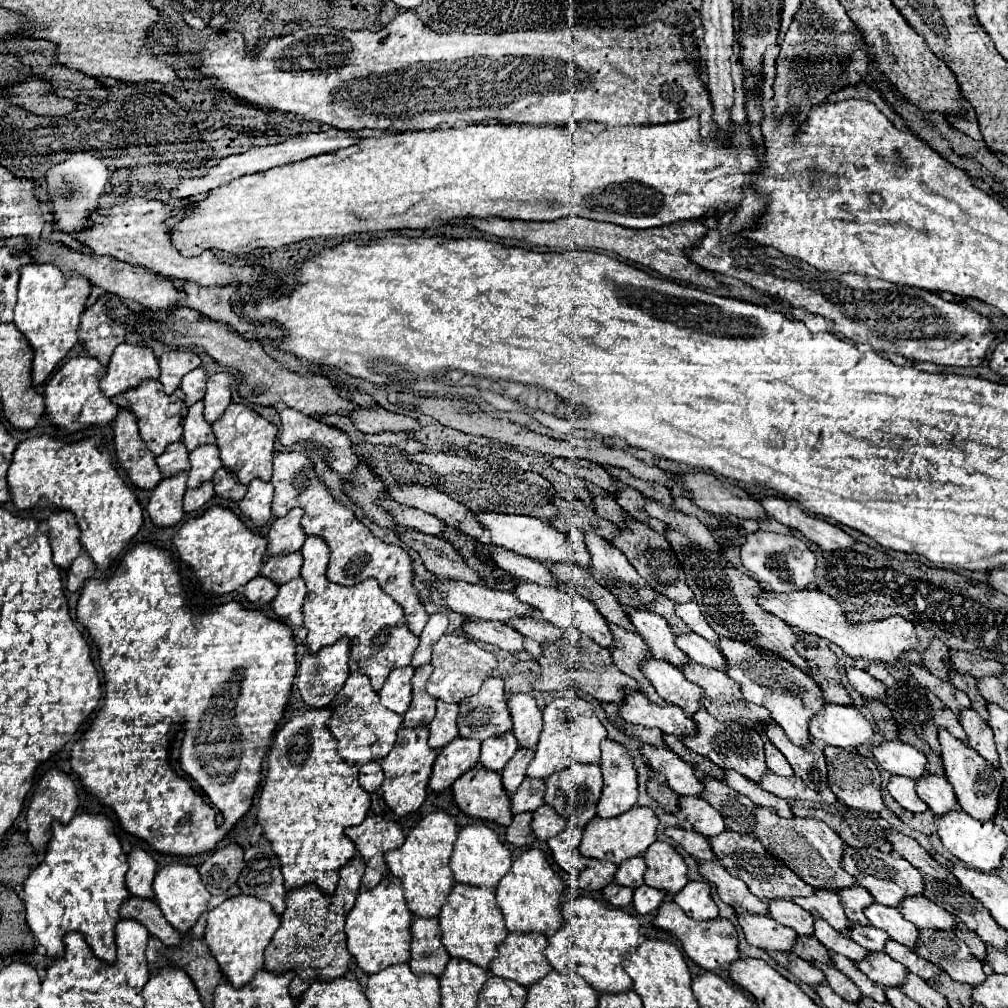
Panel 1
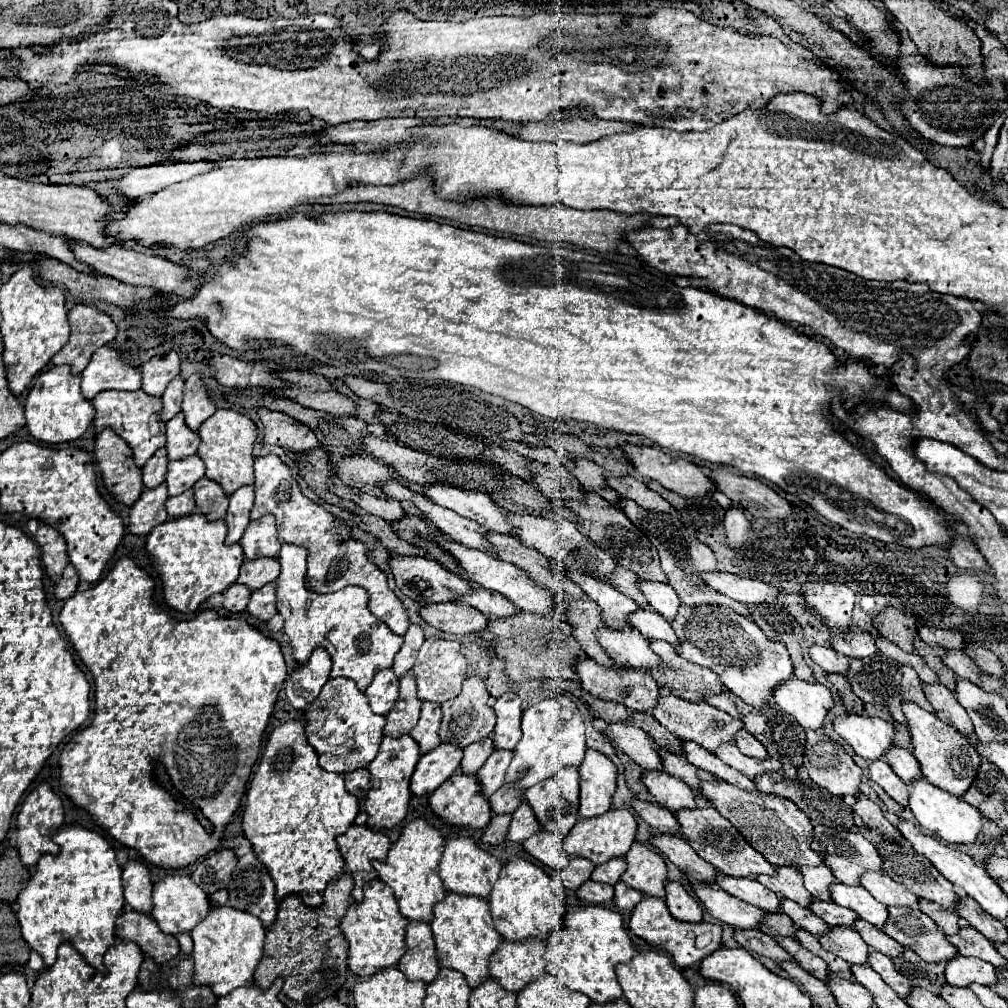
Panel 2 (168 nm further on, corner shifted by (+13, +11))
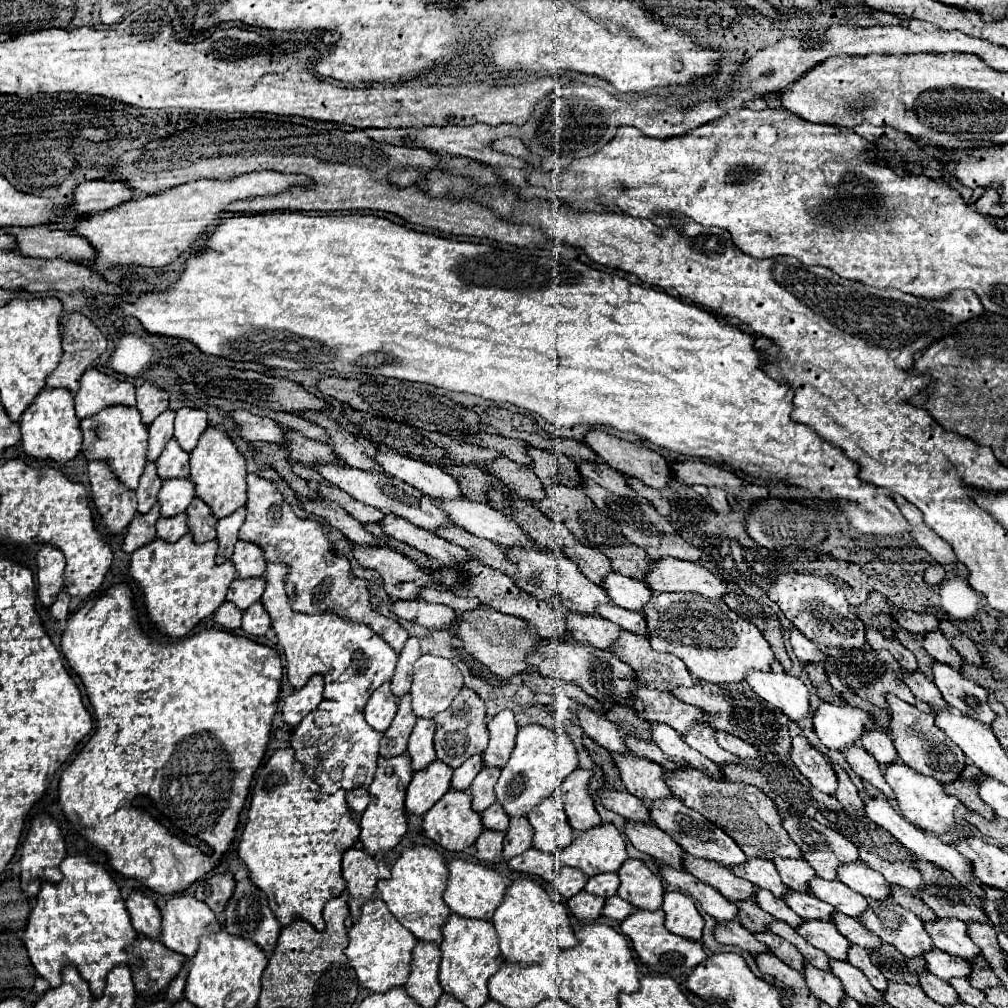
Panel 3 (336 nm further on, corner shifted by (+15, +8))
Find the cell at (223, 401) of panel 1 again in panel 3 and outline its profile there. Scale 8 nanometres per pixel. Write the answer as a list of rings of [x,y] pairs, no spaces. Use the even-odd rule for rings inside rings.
[[[181,407],[177,411],[175,435],[185,451],[191,451],[197,445],[197,439],[205,429],[207,429],[207,411],[193,407]]]

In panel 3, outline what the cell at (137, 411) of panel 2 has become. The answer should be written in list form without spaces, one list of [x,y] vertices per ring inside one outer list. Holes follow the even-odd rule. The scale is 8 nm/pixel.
[[[127,405],[105,407],[99,413],[85,417],[81,421],[83,455],[87,457],[87,461],[95,461],[95,459],[109,461],[109,465],[111,465],[113,473],[119,477],[119,481],[123,481],[123,485],[129,489],[137,489],[139,477],[147,463],[147,437],[149,437],[147,429],[149,427],[145,427],[139,411],[135,407],[127,407]]]

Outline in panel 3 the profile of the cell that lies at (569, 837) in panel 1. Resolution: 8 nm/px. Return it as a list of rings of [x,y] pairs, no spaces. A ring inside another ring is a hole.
[[[531,847],[525,853],[509,859],[507,865],[509,865],[509,869],[523,871],[523,873],[529,873],[529,875],[539,875],[547,881],[553,881],[553,877],[557,875],[557,869],[559,869],[559,861],[557,861],[555,855],[543,853],[535,847]]]

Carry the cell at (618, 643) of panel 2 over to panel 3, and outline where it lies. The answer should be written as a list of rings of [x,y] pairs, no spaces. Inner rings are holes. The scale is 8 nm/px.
[[[567,613],[567,627],[575,641],[605,651],[619,641],[619,633],[621,633],[621,627],[613,625],[611,621],[605,621],[603,617],[589,617],[577,613]]]

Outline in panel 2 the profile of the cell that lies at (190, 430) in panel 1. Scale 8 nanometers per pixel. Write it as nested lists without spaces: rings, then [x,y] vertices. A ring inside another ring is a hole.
[[[179,412],[175,418],[171,418],[167,422],[167,458],[169,460],[181,460],[181,458],[187,458],[187,456],[193,456],[199,448],[199,434],[197,432],[191,432],[183,420],[183,414]]]

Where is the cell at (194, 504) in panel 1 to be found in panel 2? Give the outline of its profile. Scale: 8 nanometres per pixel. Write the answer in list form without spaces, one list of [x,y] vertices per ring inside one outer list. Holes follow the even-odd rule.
[[[187,490],[185,494],[173,496],[165,502],[167,514],[169,518],[181,518],[181,516],[189,516],[195,512],[195,500],[193,500],[193,490]]]

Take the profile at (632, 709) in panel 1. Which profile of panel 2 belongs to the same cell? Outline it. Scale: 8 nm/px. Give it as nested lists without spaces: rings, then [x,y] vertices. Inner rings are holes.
[[[583,656],[575,662],[575,672],[579,676],[579,686],[601,700],[613,700],[637,712],[649,712],[651,706],[657,704],[659,686],[645,670],[631,670],[625,666],[601,666],[595,660]]]

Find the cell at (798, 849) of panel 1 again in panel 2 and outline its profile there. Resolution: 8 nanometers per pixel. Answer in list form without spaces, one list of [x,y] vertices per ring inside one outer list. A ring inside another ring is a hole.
[[[715,780],[715,782],[703,782],[701,784],[701,796],[715,806],[715,810],[729,818],[729,822],[741,832],[741,836],[771,864],[775,866],[819,866],[823,860],[809,848],[811,844],[811,820],[795,808],[787,798],[773,796],[773,794],[761,794],[759,790],[747,792],[737,786],[731,786],[729,782]]]

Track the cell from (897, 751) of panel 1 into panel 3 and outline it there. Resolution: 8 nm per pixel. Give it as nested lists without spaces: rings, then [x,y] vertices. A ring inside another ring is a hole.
[[[821,703],[813,717],[813,727],[823,745],[829,749],[845,749],[849,745],[859,745],[859,739],[871,723],[871,715],[855,709],[851,705],[831,705]]]

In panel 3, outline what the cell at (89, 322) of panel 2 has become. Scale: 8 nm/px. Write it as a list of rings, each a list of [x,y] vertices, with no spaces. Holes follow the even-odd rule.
[[[73,313],[63,331],[63,357],[53,373],[47,377],[47,387],[65,387],[69,391],[79,389],[81,373],[107,349],[105,335],[95,327],[95,323]]]

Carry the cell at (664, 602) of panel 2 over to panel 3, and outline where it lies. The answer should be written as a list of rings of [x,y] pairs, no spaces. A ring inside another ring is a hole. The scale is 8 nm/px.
[[[609,573],[603,587],[615,605],[631,611],[641,611],[653,597],[653,591],[649,589],[649,585],[645,585],[645,581],[623,577],[617,573]]]

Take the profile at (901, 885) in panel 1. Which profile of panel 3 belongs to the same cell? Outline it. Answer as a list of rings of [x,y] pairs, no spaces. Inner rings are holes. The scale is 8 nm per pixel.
[[[787,815],[783,819],[783,827],[787,829],[789,837],[801,847],[803,851],[803,859],[815,869],[815,873],[821,877],[821,879],[827,879],[827,881],[833,881],[837,879],[837,869],[839,865],[843,863],[853,863],[853,861],[859,861],[859,851],[857,847],[841,833],[817,823],[815,819],[809,819],[809,817],[803,817],[803,815]]]

